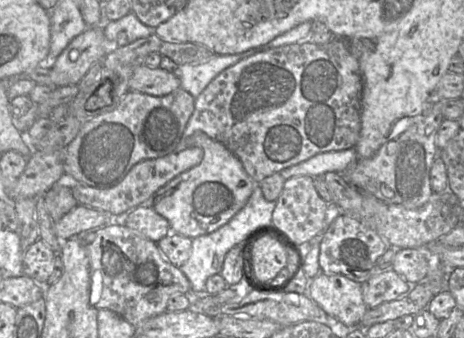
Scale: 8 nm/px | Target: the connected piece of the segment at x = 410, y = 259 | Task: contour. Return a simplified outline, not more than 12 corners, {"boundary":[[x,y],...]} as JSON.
{"boundary":[[426,246],[400,249],[393,270],[410,284],[441,265]]}

